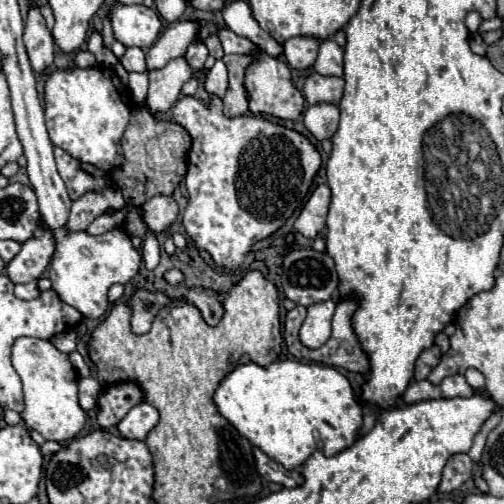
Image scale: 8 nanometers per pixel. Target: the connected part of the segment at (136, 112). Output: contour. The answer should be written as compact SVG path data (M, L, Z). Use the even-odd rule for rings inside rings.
M134 107L130 123L128 123L124 137L122 137L124 163L120 167L112 169L112 173L110 173L114 185L122 191L126 203L128 203L128 195L132 193L134 183L156 185L156 193L172 195L176 185L186 175L186 169L188 169L186 167L186 153L190 151L190 145L192 145L192 139L182 125L158 119L146 107Z

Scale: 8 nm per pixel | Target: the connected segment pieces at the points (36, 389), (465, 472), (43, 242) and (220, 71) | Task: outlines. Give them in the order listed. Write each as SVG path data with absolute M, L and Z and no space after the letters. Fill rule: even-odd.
M22 337L12 347L12 365L24 385L24 411L22 421L38 431L46 441L70 441L74 439L86 421L86 413L78 405L76 379L78 373L68 361L68 355L62 355L50 341Z
M458 453L458 455L452 455L450 461L446 463L444 467L444 473L442 473L442 481L440 481L440 487L438 491L440 493L450 493L450 491L456 491L466 479L470 479L472 475L472 461L468 455L464 453Z
M36 231L32 239L28 239L20 253L8 263L6 273L14 283L28 283L40 279L40 275L48 269L50 257L54 253L54 239L50 239L50 231Z
M216 61L214 67L208 71L206 75L206 81L204 81L204 87L210 95L218 95L222 97L226 93L226 87L228 87L228 69L224 65L224 61Z

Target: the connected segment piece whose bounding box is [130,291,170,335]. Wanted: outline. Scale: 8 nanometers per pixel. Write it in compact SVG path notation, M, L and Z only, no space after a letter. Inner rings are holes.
M136 291L130 299L130 307L132 307L132 331L134 333L146 333L150 329L150 323L154 319L154 315L158 313L158 309L170 301L166 295L162 293L150 293L150 291Z

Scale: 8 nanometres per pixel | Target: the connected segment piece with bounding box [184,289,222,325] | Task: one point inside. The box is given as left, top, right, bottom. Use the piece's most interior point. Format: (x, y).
(209, 302)

